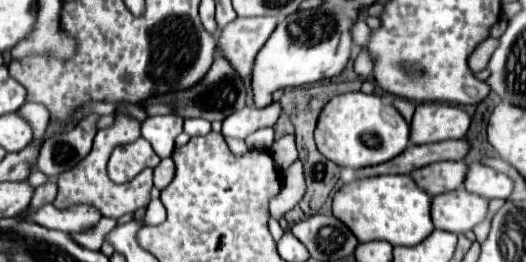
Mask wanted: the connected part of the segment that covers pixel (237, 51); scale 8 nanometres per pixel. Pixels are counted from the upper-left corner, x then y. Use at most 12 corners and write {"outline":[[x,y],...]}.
{"outline":[[270,16],[236,18],[218,48],[242,78],[278,22]]}

